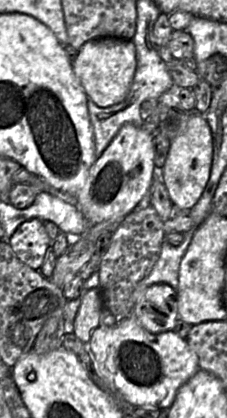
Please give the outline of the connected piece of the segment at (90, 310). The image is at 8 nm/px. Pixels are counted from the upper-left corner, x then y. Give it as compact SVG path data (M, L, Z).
M94 288L82 296L82 303L74 322L74 335L87 344L92 332L101 324L114 325L117 319L105 312L101 291Z

